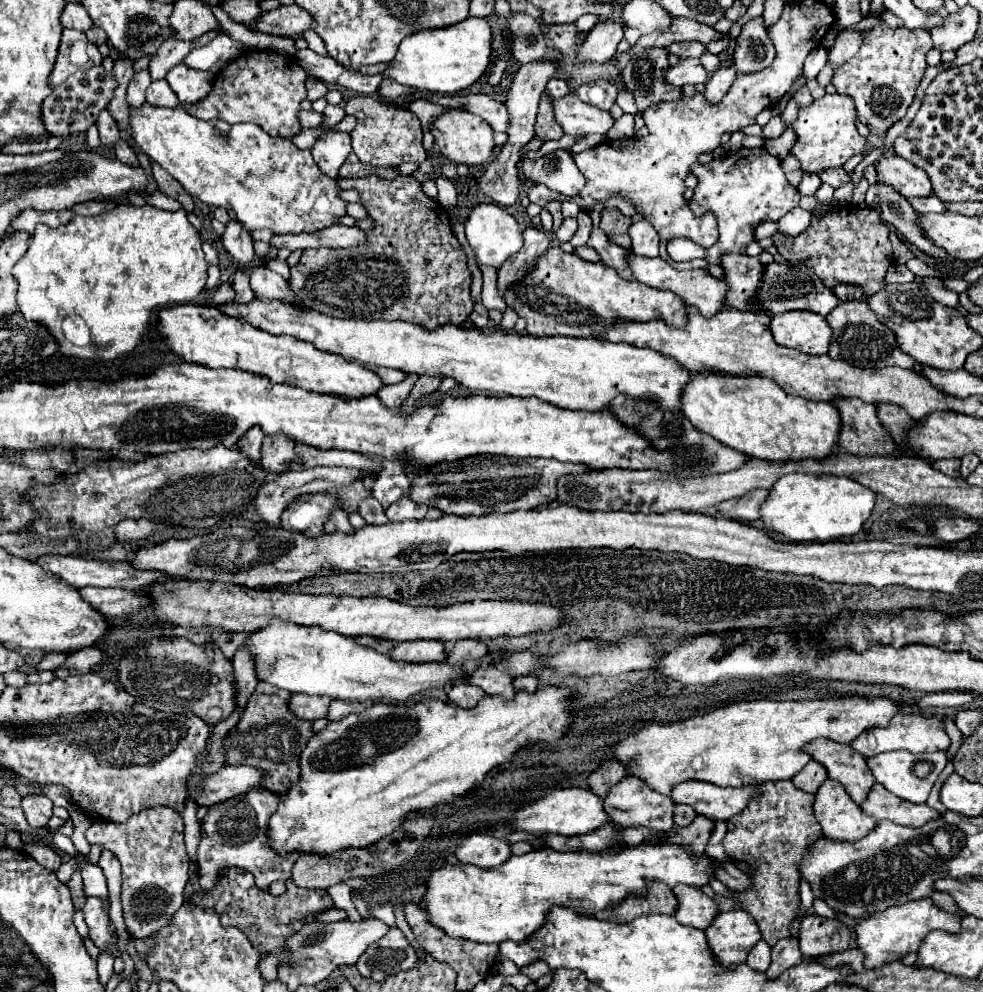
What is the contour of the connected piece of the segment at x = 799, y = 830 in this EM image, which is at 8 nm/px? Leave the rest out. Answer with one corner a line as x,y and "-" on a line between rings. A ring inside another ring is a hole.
790,780
766,782
760,786
760,796
752,798
748,806
726,820
728,832
724,836
724,852
730,860
744,862
752,868
752,886
744,892
732,892
728,898
736,900
736,910
748,912
768,946
792,936
790,924
800,908
800,862
804,852
822,838
822,828
812,812
814,794
798,790

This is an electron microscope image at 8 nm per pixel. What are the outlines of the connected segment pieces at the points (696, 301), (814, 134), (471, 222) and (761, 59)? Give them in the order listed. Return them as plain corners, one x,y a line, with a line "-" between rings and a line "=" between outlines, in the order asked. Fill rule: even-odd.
628,254
628,266
634,272
634,278
646,286
658,288
658,290
670,290
676,296
680,296
686,304
696,306
702,316
712,316
720,304
724,304
724,282
712,276
706,276
704,270
676,270
662,258
644,258
636,254
=
824,94
814,100
810,106
802,106
798,110
798,118
792,122
792,130
796,132
796,144
792,146
792,156
800,160
802,172
818,174
828,168
840,168
848,158
866,150
866,140
858,134
856,126
856,108
848,96
840,94
=
478,204
470,210
470,216
466,220
466,238
476,254
476,258
486,264
486,266
496,266
500,268
500,264
516,254
522,248
522,232
520,226
516,222
516,218
512,214
508,214
502,206
496,204
=
758,16
744,24
734,46
734,66
738,72
758,72
768,68
776,56
774,44
768,38
764,18

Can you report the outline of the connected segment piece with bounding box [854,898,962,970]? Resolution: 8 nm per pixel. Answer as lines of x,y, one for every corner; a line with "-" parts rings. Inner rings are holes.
930,898
914,900
914,902
908,902
902,906
890,906
882,912
876,912
876,914
860,920
860,924
854,928
856,948
860,952
864,952
864,956
866,956
864,966
870,970
876,970
888,962
904,958
910,952
916,952
920,946
920,940
932,930
958,932
960,918
962,916
958,916
958,914
946,914
940,908
936,908

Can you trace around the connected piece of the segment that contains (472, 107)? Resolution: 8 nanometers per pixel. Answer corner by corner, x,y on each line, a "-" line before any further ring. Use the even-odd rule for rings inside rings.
430,94
426,96
426,100
440,104
440,106
448,106
448,108
466,108
468,112
486,120
490,128
496,132
504,132
504,128
508,128
506,108
504,104
496,102
492,96
486,96
486,94
460,94
460,96
458,94
456,96

